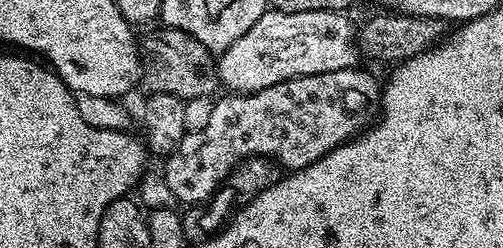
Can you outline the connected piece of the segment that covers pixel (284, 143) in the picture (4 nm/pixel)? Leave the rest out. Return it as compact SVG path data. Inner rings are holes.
M361 69L308 74L271 84L271 88L263 88L259 92L229 92L224 95L226 98L218 97L205 127L186 132L173 153L164 159L163 177L167 188L171 188L182 207L192 208L208 202L217 189L225 185L230 172L248 158L272 158L285 172L302 170L307 168L307 164L315 164L315 160L327 156L327 152L368 130L380 115L382 83L379 78L377 82L375 75Z

